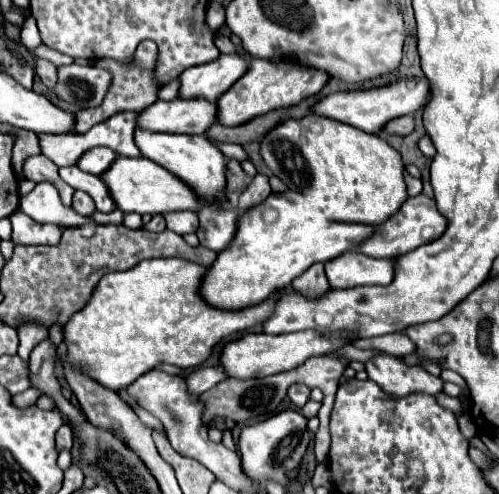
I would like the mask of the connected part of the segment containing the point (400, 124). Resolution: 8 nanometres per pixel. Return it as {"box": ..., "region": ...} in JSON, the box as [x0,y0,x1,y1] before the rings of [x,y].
{"box":[382,115,414,135],"region":[[[404,115],[404,117],[392,119],[382,127],[382,131],[388,133],[388,135],[408,135],[408,133],[412,133],[412,129],[414,129],[412,115]]]}

